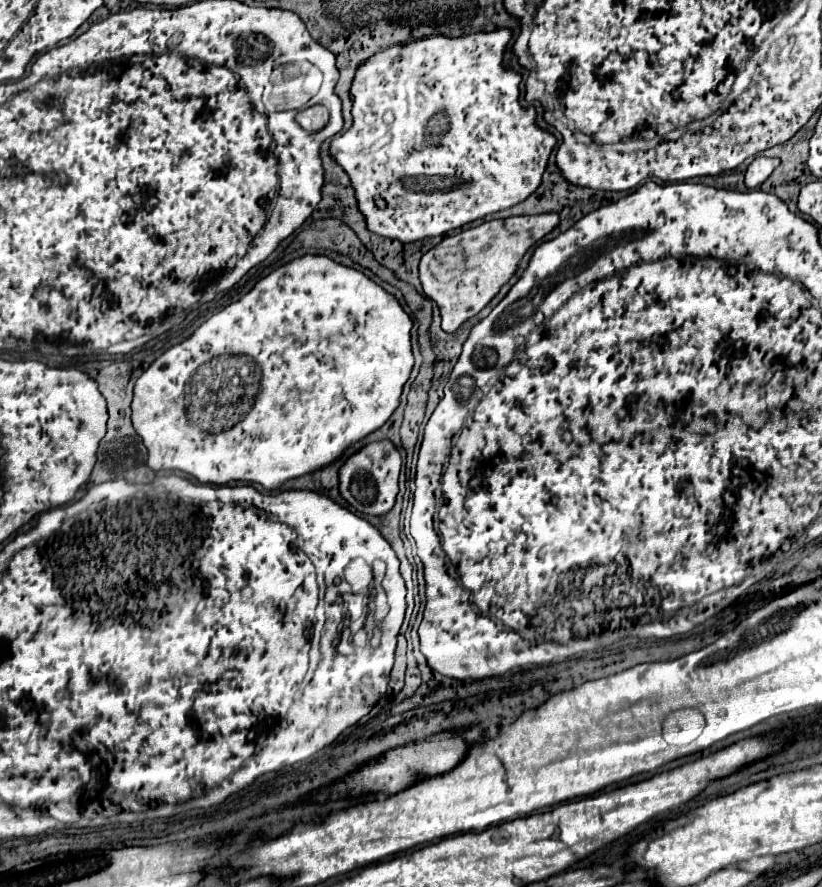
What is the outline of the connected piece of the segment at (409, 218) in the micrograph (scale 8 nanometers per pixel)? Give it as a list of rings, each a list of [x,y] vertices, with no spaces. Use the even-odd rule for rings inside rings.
[[[497,27],[493,31],[463,33],[461,37],[447,37],[443,33],[431,33],[431,35],[423,35],[419,39],[409,37],[409,41],[405,45],[389,45],[389,47],[377,51],[375,55],[371,55],[365,63],[361,63],[357,67],[357,73],[351,83],[353,125],[347,133],[333,137],[333,141],[329,145],[329,155],[349,175],[351,185],[355,189],[357,207],[363,213],[363,217],[367,221],[367,229],[371,233],[381,235],[381,237],[389,237],[389,239],[397,239],[401,243],[421,241],[425,237],[435,237],[435,235],[443,235],[447,231],[459,229],[471,221],[483,219],[485,215],[499,213],[503,209],[511,209],[513,205],[523,203],[529,195],[533,195],[539,189],[541,177],[547,169],[547,161],[549,161],[553,147],[557,145],[557,139],[535,123],[535,119],[537,119],[535,107],[521,107],[521,103],[519,103],[521,75],[515,77],[515,71],[505,69],[505,65],[503,65],[503,55],[505,55],[507,43],[511,41],[511,35],[513,35],[511,29]],[[435,113],[445,113],[449,117],[449,127],[435,127],[435,121],[431,121],[431,117]]]

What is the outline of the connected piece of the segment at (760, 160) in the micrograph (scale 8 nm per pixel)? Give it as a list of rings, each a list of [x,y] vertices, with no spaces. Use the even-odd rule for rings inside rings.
[[[763,155],[755,157],[753,163],[749,165],[747,173],[745,173],[745,185],[749,189],[755,189],[775,171],[777,165],[779,165],[779,159],[771,159],[771,157],[763,157]]]

